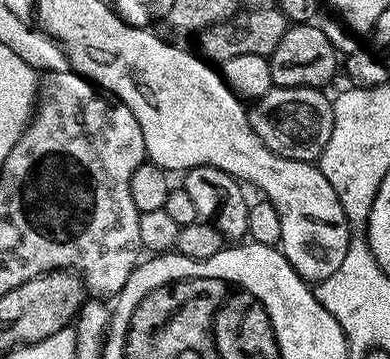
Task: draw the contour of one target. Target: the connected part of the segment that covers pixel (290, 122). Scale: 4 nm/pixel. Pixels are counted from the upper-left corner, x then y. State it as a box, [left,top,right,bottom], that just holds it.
[249,88,334,162]

